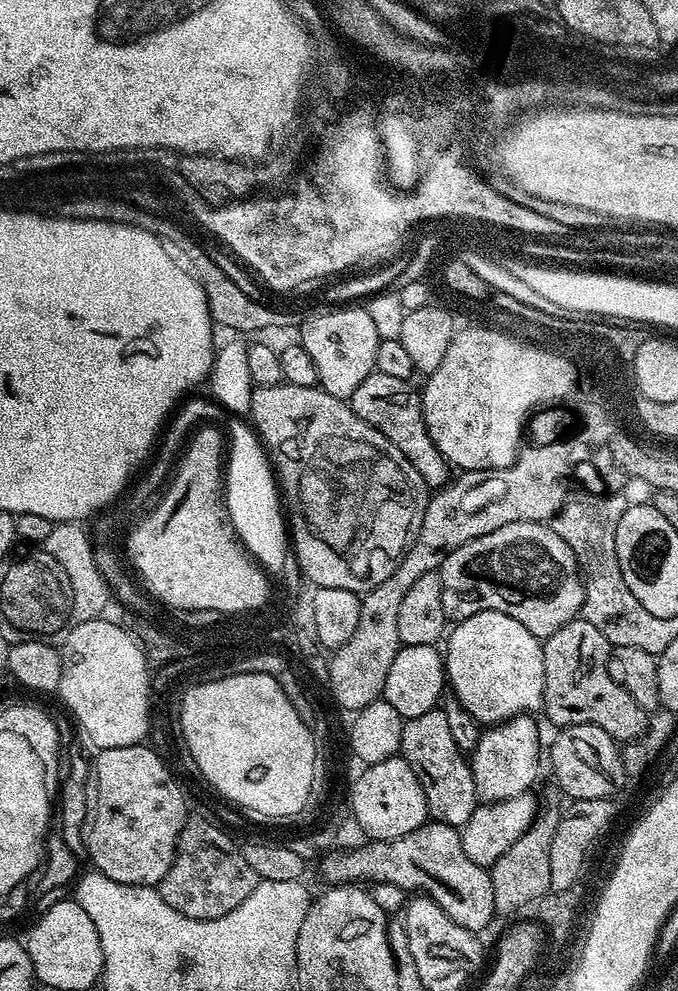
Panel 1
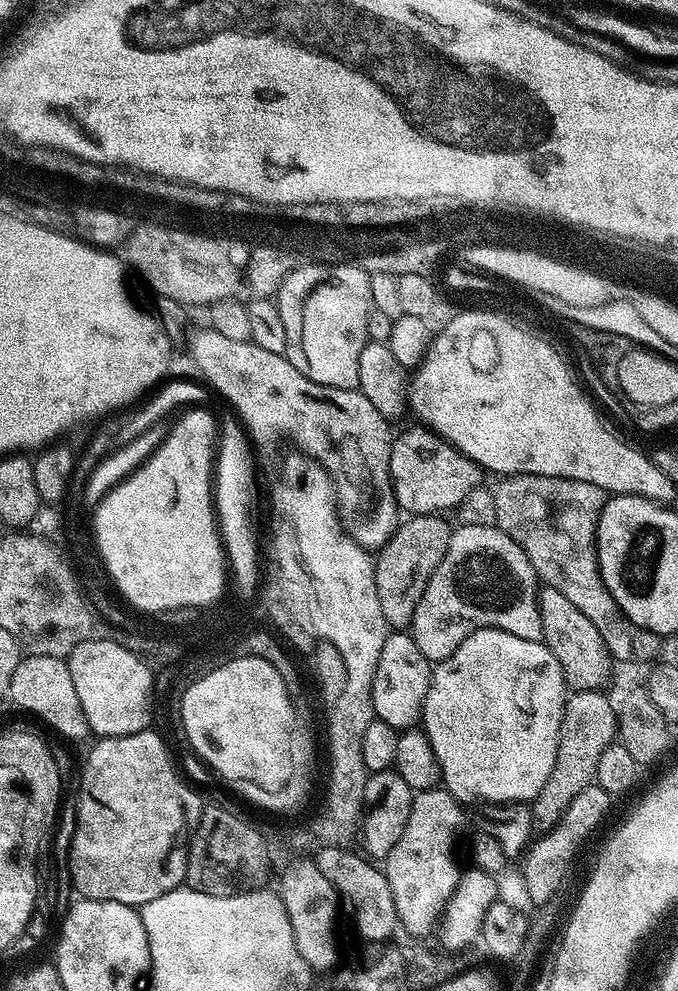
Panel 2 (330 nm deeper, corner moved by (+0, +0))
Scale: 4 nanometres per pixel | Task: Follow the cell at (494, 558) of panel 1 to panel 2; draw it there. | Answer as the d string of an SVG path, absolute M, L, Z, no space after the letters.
M464 524L453 527L450 546L446 546L444 560L438 562L438 570L426 582L426 590L412 615L410 634L430 662L439 662L450 658L458 646L470 634L483 628L506 630L518 638L543 641L542 614L536 604L538 595L538 577L534 566L523 552L522 546L508 537L501 528L488 524Z

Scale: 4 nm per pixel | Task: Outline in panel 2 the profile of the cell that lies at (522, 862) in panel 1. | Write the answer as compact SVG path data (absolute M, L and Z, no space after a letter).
M573 691L564 702L564 717L558 742L558 758L554 758L554 770L550 770L550 778L546 778L546 786L531 801L532 819L541 829L554 827L562 814L566 814L566 806L582 794L596 779L598 758L602 752L617 739L617 716L607 695L603 691Z

